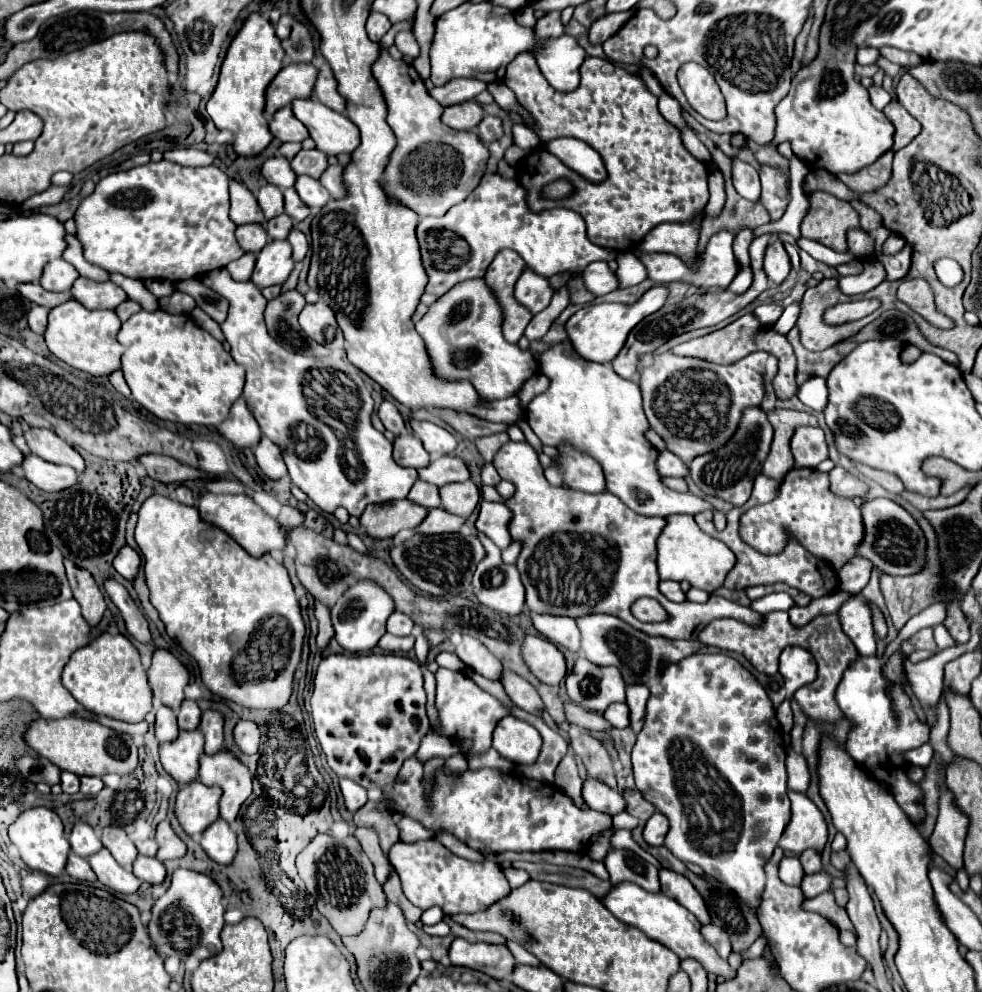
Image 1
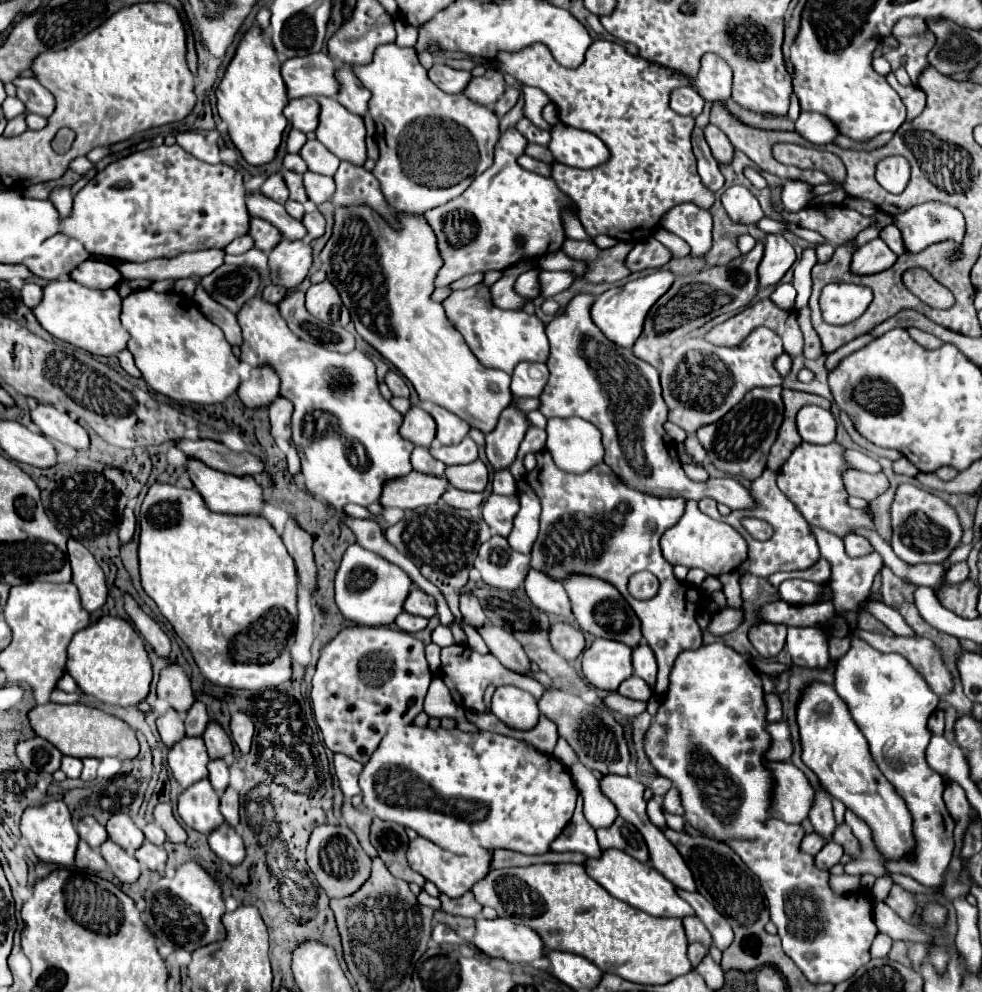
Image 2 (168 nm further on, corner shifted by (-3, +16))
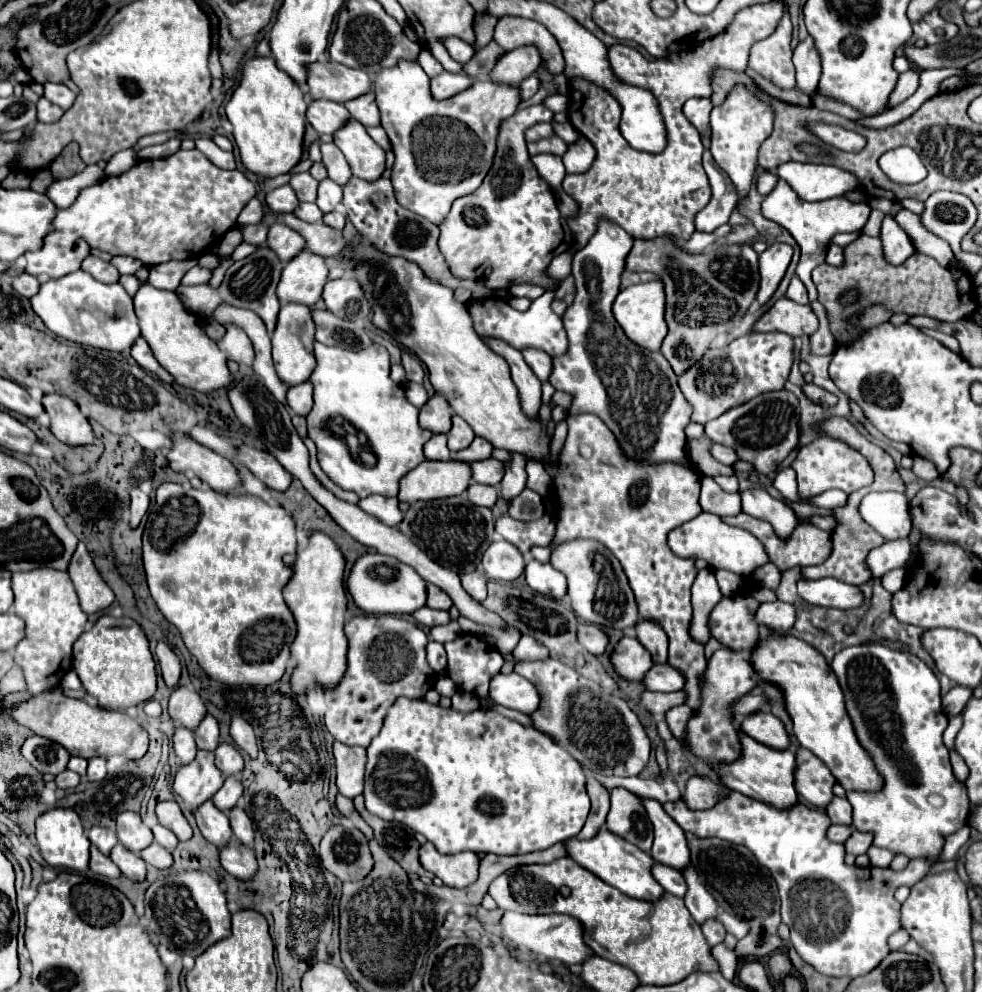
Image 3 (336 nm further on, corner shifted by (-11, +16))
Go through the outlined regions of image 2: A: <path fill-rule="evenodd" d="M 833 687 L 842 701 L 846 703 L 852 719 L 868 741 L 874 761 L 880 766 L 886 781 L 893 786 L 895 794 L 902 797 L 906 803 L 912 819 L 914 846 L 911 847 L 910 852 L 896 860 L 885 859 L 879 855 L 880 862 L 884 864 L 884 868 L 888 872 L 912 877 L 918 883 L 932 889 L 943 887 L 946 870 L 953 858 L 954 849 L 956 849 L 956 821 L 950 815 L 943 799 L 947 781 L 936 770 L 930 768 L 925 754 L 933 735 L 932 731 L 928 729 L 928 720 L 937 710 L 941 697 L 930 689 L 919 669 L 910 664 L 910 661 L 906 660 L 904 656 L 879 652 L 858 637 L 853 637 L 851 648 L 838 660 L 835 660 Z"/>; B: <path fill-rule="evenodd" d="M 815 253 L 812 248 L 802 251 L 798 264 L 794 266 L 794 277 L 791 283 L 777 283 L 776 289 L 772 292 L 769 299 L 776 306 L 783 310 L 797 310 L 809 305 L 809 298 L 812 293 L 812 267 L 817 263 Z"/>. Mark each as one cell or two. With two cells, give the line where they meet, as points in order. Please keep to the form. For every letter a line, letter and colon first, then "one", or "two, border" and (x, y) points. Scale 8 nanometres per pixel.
A: one
B: two, border (790, 283), (796, 291), (795, 309)

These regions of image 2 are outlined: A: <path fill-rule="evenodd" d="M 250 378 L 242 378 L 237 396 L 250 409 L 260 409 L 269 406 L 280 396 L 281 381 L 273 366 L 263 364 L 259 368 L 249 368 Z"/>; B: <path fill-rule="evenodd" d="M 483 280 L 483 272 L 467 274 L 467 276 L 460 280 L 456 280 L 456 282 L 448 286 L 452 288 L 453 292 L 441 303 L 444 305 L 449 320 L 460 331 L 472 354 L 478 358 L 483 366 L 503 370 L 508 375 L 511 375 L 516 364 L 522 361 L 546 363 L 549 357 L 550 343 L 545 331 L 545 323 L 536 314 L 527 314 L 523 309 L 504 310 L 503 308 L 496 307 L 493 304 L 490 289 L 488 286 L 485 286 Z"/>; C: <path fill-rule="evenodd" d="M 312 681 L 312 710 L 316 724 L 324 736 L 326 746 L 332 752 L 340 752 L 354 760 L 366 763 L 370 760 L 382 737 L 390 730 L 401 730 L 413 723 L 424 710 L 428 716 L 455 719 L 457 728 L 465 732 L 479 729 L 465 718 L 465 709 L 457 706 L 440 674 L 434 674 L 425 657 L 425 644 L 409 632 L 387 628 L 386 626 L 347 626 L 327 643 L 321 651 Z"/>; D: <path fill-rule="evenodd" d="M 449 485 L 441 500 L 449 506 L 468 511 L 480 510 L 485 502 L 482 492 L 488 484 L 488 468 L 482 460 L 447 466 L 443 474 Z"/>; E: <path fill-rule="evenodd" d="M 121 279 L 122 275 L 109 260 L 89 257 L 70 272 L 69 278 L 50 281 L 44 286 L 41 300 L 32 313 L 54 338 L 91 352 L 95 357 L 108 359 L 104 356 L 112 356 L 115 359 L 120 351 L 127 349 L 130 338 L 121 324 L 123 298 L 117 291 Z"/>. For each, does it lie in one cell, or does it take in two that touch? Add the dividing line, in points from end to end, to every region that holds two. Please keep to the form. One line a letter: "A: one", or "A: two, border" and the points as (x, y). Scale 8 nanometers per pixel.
A: one
B: two, border (482, 283), (467, 288), (453, 291)
C: two, border (434, 674), (422, 702), (423, 709)
D: two, border (449, 485), (451, 484), (458, 489), (479, 491), (481, 493)
E: two, border (69, 278), (95, 289), (116, 287)

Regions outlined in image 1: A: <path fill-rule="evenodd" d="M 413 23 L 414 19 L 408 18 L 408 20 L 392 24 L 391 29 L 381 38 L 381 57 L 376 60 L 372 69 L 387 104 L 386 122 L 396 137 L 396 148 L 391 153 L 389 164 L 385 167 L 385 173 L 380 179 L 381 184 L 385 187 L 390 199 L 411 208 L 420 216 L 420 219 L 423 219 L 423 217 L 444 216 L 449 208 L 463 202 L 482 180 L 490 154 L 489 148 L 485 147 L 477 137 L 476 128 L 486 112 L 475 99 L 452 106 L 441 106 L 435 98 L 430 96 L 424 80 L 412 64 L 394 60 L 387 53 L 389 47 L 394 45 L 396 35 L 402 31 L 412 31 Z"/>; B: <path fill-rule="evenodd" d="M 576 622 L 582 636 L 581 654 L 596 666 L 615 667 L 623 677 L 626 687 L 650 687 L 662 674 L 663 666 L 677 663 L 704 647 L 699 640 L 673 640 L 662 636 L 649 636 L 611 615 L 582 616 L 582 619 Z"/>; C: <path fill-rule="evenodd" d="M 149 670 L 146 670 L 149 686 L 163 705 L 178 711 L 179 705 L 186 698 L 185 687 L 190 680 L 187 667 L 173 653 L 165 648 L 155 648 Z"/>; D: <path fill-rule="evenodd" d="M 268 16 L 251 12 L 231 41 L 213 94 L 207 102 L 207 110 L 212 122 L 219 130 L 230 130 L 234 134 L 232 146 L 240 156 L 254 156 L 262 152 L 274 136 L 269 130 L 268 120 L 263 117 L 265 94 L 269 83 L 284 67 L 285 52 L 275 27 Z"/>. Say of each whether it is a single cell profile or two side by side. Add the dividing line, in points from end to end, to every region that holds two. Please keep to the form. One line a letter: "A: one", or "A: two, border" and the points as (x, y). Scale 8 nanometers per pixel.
A: two, border (444, 107), (439, 116), (443, 123), (455, 130), (475, 131)
B: one
C: one
D: one

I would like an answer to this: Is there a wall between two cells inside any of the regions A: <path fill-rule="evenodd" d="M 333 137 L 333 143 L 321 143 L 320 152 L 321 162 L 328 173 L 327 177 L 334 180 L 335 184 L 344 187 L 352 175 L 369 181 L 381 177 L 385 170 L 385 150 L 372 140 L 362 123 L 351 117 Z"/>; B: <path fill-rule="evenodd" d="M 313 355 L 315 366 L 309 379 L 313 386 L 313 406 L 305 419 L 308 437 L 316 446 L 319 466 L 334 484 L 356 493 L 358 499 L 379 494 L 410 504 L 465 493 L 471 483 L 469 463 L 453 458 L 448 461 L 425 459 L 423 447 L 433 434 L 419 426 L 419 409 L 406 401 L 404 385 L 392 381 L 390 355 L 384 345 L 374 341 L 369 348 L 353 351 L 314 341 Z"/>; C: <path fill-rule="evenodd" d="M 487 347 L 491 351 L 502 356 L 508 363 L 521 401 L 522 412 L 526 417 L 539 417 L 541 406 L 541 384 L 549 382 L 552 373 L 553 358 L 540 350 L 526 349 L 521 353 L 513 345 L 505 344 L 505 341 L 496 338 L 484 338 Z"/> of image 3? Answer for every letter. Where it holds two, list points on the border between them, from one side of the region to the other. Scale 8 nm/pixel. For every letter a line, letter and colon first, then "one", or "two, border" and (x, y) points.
A: two, border (333, 142), (345, 157), (353, 174)
B: two, border (425, 459), (398, 481), (397, 496)
C: two, border (523, 353), (522, 356), (525, 363), (541, 383)

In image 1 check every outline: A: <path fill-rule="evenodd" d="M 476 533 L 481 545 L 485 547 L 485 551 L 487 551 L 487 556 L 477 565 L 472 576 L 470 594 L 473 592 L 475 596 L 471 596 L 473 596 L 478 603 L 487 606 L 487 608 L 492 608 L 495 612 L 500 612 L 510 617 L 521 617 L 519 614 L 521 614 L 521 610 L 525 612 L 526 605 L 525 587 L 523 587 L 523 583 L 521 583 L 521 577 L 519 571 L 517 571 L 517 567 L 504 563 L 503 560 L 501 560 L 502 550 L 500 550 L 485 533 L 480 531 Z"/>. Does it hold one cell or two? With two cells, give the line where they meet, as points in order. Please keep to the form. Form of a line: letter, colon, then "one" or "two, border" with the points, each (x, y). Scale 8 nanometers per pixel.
A: one

